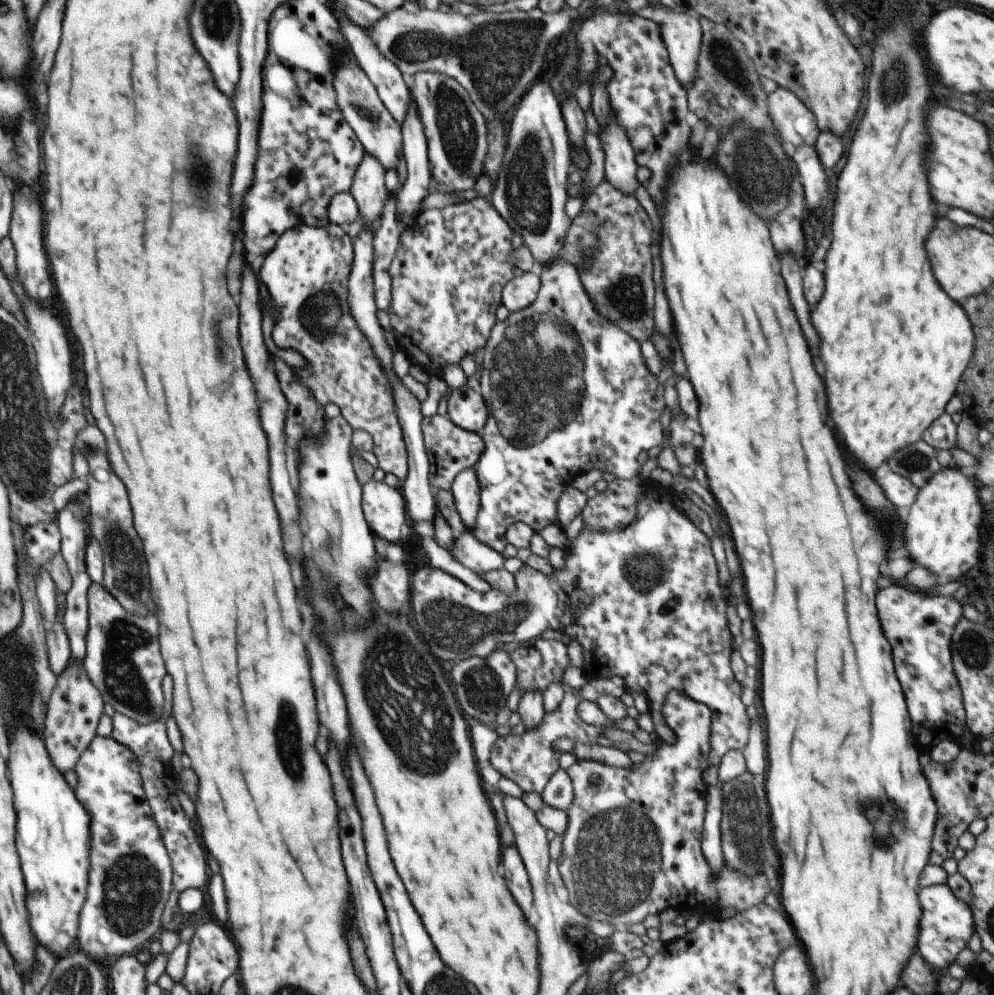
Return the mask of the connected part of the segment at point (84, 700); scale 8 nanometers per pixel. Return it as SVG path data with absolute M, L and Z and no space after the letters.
M83 660L70 663L57 675L57 686L49 698L42 738L47 744L51 759L63 773L75 768L82 754L95 740L102 708L104 702L101 692L87 675Z

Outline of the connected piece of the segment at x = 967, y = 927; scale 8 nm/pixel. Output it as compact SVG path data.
M931 885L918 891L922 909L918 935L920 956L935 971L947 970L958 953L967 947L975 932L975 922L970 907L960 900L948 885Z

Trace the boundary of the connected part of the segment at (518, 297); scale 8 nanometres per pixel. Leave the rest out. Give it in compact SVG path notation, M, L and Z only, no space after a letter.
M537 271L515 276L506 283L501 294L502 305L511 313L529 307L538 296L541 287L541 278Z

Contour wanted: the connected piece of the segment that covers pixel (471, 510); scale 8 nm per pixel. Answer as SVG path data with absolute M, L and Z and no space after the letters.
M466 469L458 474L451 484L450 491L460 518L467 529L472 529L481 505L481 488L475 470Z

